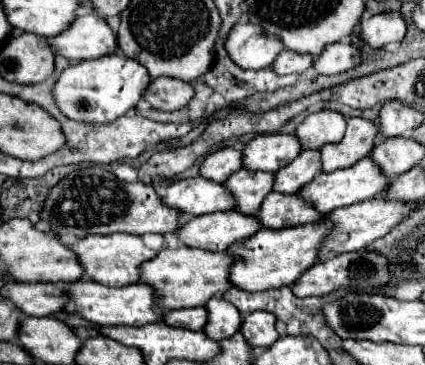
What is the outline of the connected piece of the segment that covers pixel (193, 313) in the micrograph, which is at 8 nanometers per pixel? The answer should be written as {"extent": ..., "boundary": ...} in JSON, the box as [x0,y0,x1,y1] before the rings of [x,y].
{"extent":[163,307,207,331],"boundary":[[[195,307],[195,309],[173,309],[167,311],[163,315],[163,321],[167,321],[167,325],[183,325],[187,329],[195,329],[195,331],[203,331],[203,327],[207,325],[207,309],[205,307]]]}

